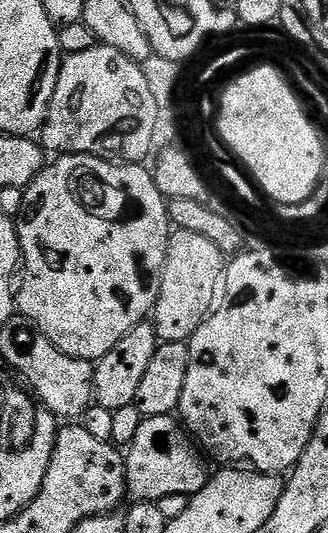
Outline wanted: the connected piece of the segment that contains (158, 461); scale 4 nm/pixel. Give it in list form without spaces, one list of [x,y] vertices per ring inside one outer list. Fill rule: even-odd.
[[[174,416],[152,417],[144,423],[131,440],[125,453],[125,460],[127,492],[135,501],[157,503],[165,495],[196,493],[201,491],[201,487],[205,487],[209,476],[209,470],[203,466],[204,458],[200,450]]]

